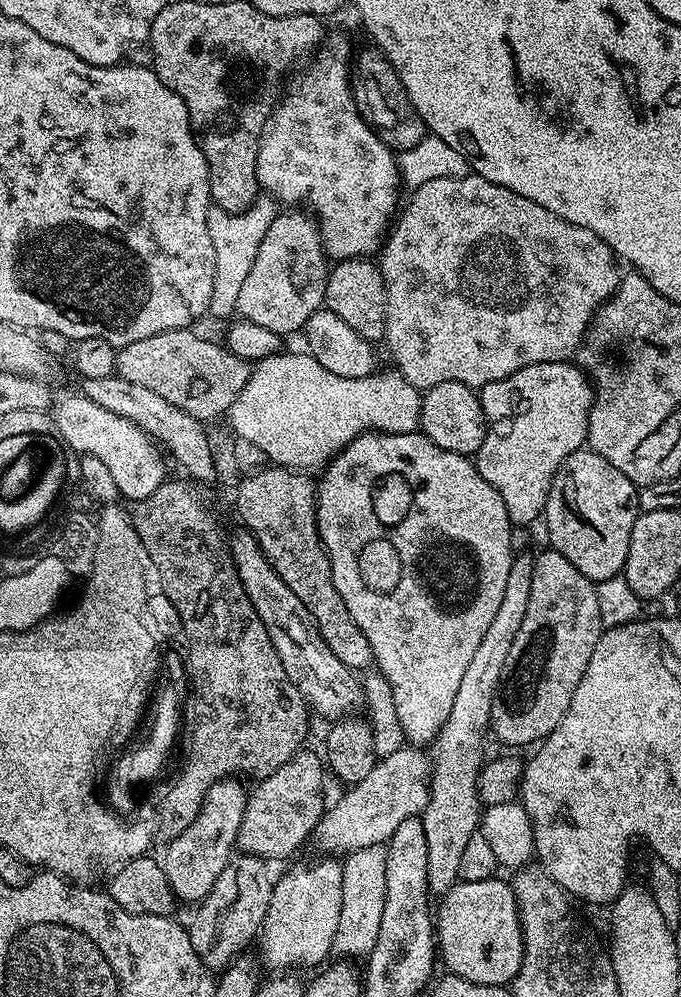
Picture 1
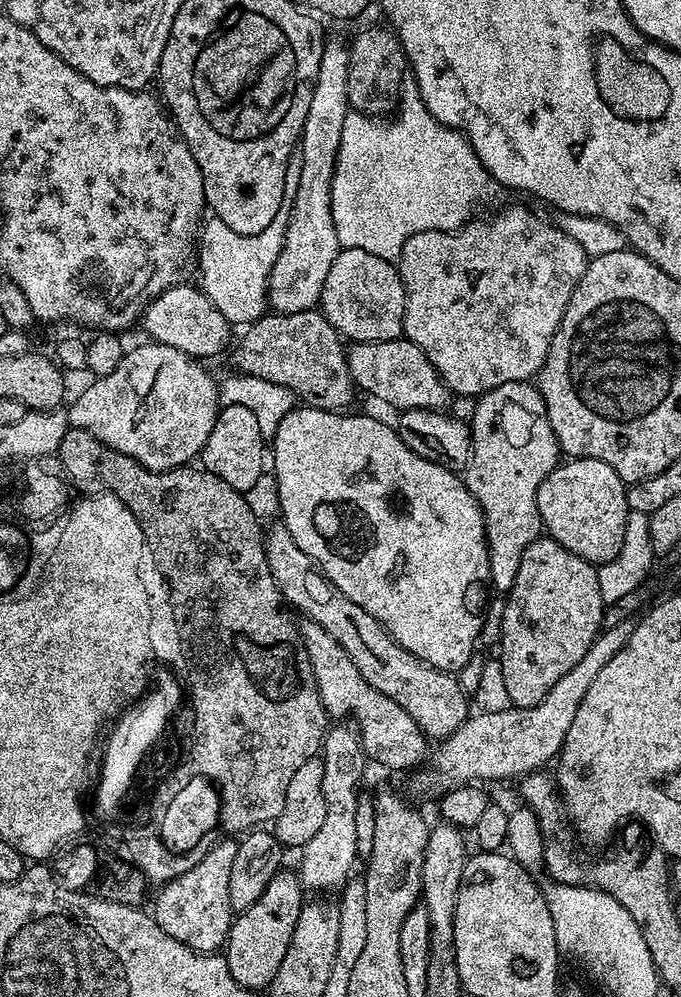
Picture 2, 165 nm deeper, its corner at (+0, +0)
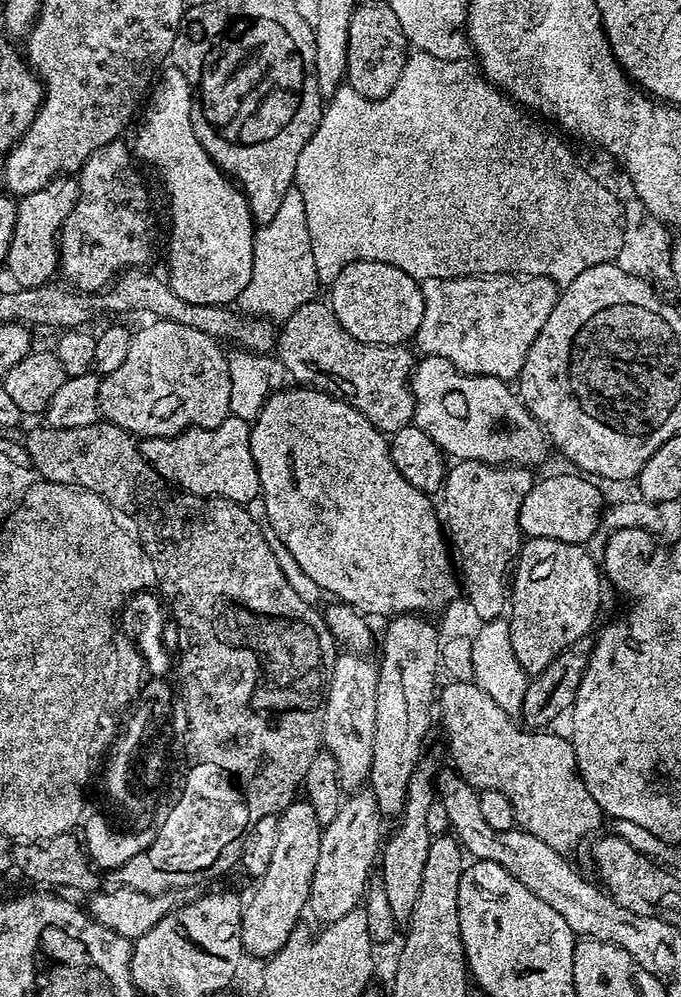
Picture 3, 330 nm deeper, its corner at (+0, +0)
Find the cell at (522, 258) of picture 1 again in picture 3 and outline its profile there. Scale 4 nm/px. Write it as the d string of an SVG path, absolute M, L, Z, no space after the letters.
M499 272L493 276L459 276L457 280L426 280L420 284L420 289L424 295L424 313L422 314L422 326L418 326L414 337L415 347L417 349L420 347L424 356L446 358L446 362L450 362L459 372L464 372L468 376L489 376L505 382L515 381L519 377L522 366L526 366L526 354L530 346L534 346L534 338L538 338L542 326L546 326L546 318L550 318L550 310L554 310L558 295L558 285L549 280L547 276L517 278L507 272Z

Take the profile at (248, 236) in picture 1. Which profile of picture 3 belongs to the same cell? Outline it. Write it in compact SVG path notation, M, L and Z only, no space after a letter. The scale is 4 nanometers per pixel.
M290 187L282 198L282 206L278 206L278 214L269 224L259 225L254 232L254 266L250 274L250 282L246 282L246 290L242 290L238 308L245 316L263 316L266 320L283 322L298 310L298 306L306 306L306 302L317 299L316 288L321 287L318 274L314 270L314 250L310 250L310 230L306 226L306 206L302 206L302 194L296 187Z

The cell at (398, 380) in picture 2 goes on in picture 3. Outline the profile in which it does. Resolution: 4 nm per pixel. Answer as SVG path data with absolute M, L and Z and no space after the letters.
M424 356L412 369L416 403L415 427L430 434L445 457L477 460L497 466L537 466L548 456L550 444L538 421L524 409L507 383L489 376L468 376L446 358Z

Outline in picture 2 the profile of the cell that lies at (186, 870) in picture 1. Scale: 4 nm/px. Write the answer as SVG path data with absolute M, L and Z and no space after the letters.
M221 839L209 849L198 866L190 866L186 874L169 880L156 896L154 915L158 926L162 926L170 938L178 938L178 942L190 946L195 952L216 954L225 947L234 919L230 902L230 869L234 866L236 845L235 839Z

